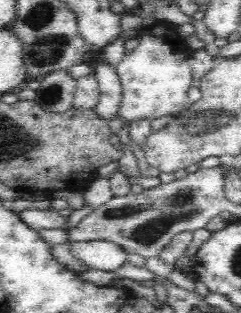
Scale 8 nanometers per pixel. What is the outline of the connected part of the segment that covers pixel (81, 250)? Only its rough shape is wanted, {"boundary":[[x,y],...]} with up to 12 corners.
{"boundary":[[106,240],[71,243],[89,269],[114,272],[128,262],[124,248]]}

